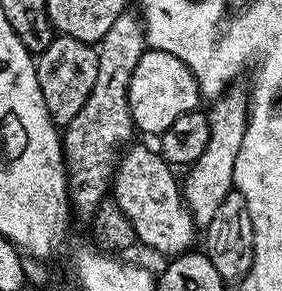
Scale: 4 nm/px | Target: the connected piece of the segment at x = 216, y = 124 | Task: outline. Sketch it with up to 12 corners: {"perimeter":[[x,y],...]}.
{"perimeter":[[229,86],[208,109],[207,150],[183,180],[198,229],[234,191],[249,125],[248,91]]}

